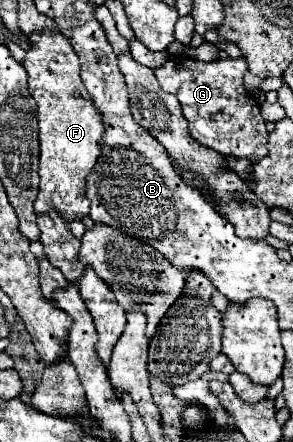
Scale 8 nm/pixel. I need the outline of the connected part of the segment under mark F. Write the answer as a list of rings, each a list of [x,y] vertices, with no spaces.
[[[44,30],[44,32],[32,32],[28,36],[30,50],[26,50],[26,56],[22,60],[22,66],[26,68],[30,76],[30,94],[34,96],[38,104],[38,128],[40,128],[40,192],[34,202],[34,212],[48,212],[56,210],[60,216],[64,216],[66,222],[80,220],[88,216],[90,200],[86,198],[86,176],[96,164],[100,156],[100,136],[104,126],[100,124],[100,114],[96,108],[92,108],[92,100],[88,100],[88,92],[80,80],[80,64],[76,62],[76,56],[72,52],[72,46],[58,30]]]

